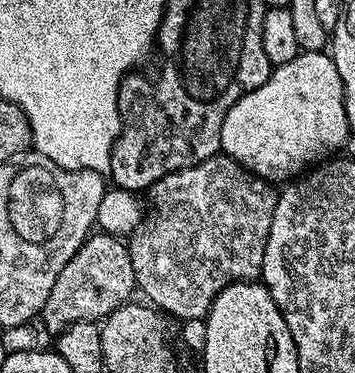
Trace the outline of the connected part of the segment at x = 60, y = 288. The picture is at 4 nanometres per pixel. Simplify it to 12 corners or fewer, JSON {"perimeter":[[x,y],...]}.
{"perimeter":[[92,234],[57,274],[43,328],[102,322],[136,292],[130,247]]}

